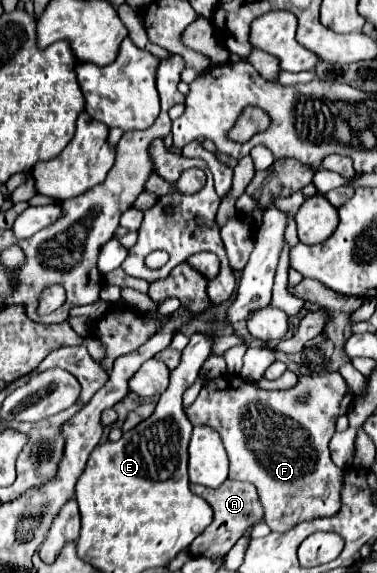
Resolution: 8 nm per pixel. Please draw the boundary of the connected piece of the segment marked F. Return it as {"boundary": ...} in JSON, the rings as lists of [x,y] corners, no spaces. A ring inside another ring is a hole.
{"boundary":[[[324,372],[324,376],[300,376],[296,388],[290,390],[264,390],[256,382],[244,378],[240,388],[232,386],[228,380],[226,388],[218,388],[218,380],[212,378],[208,384],[204,384],[194,404],[188,406],[186,416],[194,426],[210,426],[212,430],[218,430],[230,458],[228,478],[252,482],[264,506],[264,522],[274,532],[284,532],[298,522],[318,516],[332,516],[340,510],[340,486],[344,470],[334,466],[334,462],[330,460],[328,442],[336,432],[336,418],[342,414],[342,410],[348,410],[350,404],[352,394],[340,372]],[[302,394],[306,394],[306,402],[298,402]]]}

